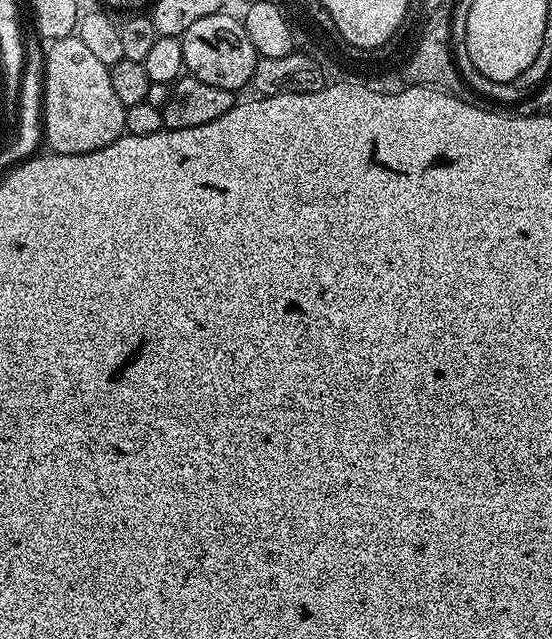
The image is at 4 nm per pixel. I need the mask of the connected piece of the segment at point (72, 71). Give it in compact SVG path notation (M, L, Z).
M78 34L67 35L63 39L50 40L45 51L45 74L43 76L43 106L41 108L41 131L45 136L45 143L48 143L50 150L56 155L80 155L81 153L93 153L97 149L105 149L105 145L113 145L126 132L127 108L121 105L117 93L113 90L111 80L111 68L101 65L101 60L80 41Z

